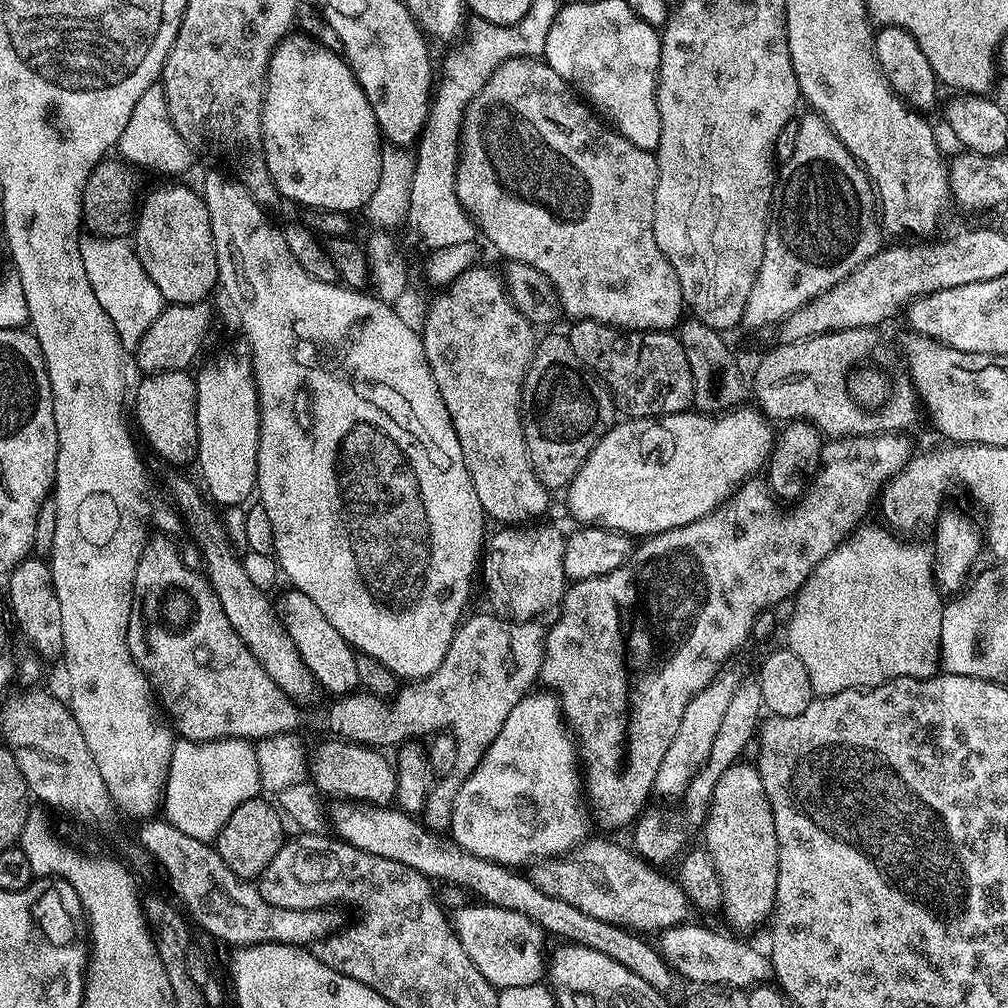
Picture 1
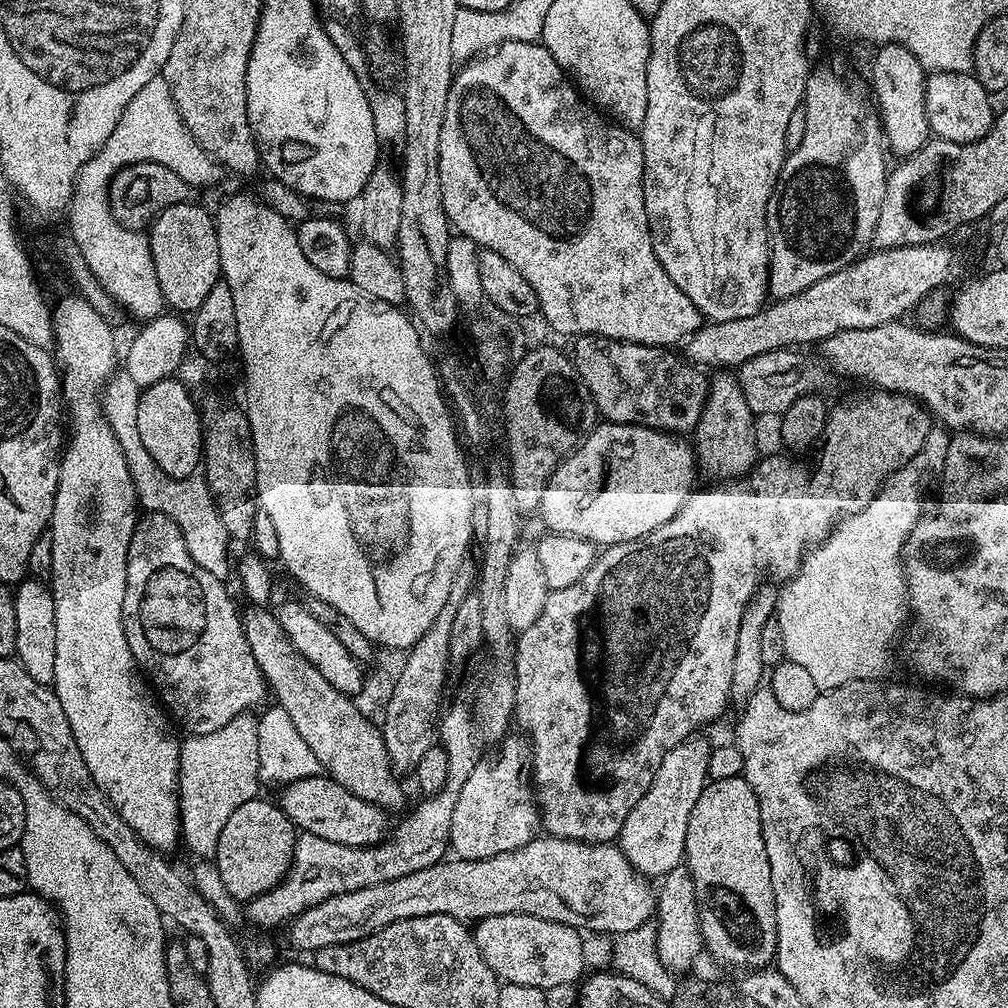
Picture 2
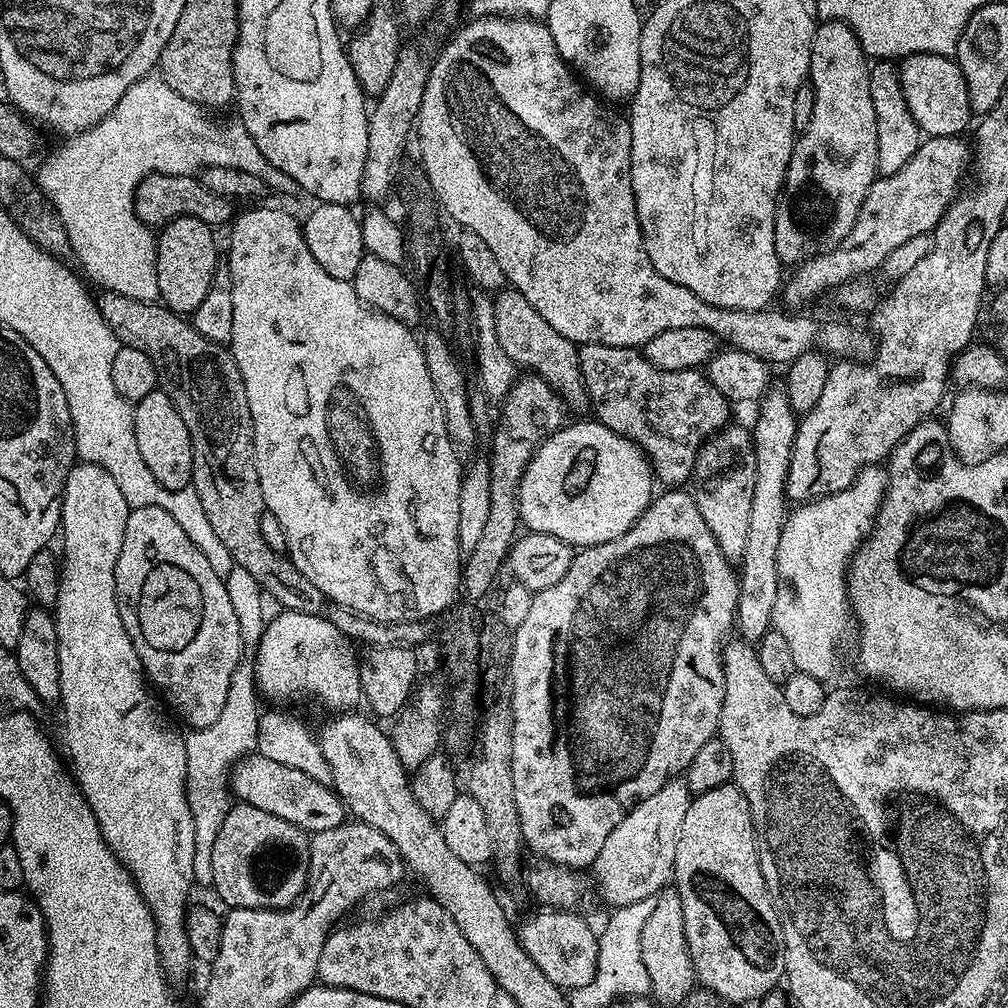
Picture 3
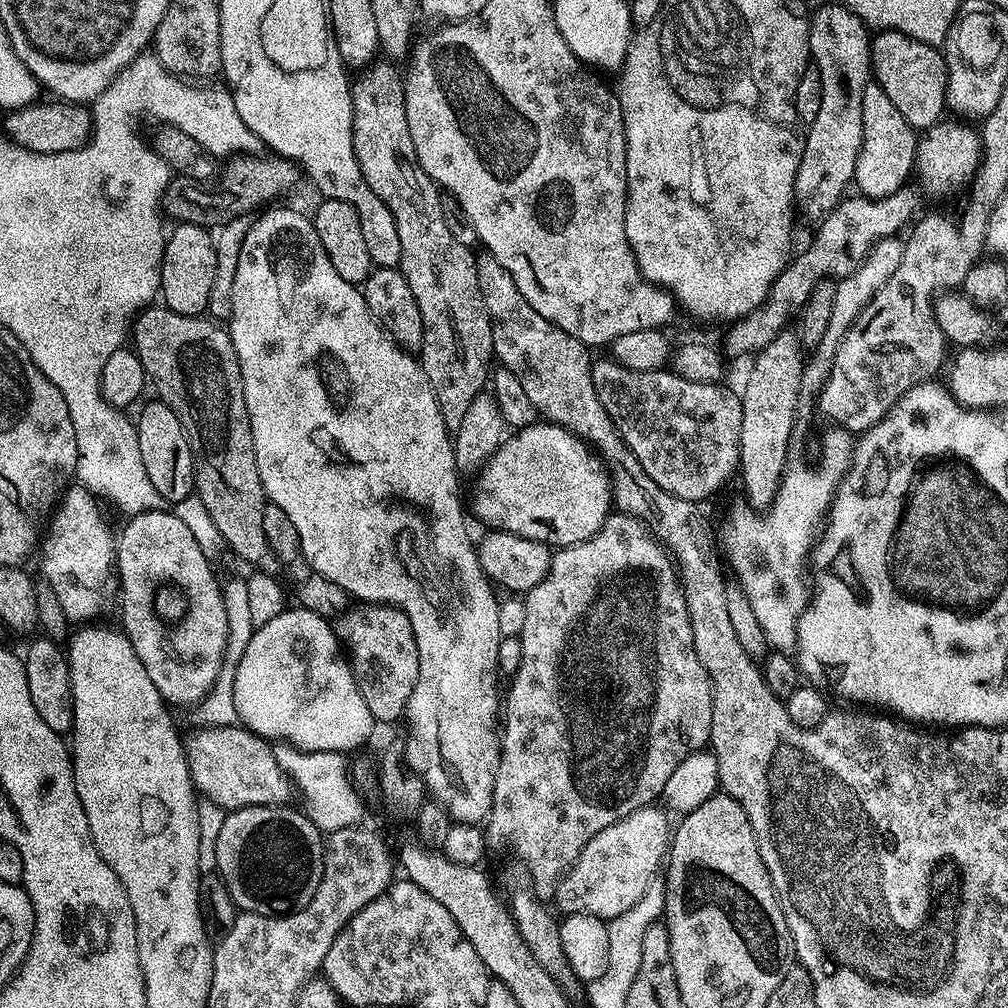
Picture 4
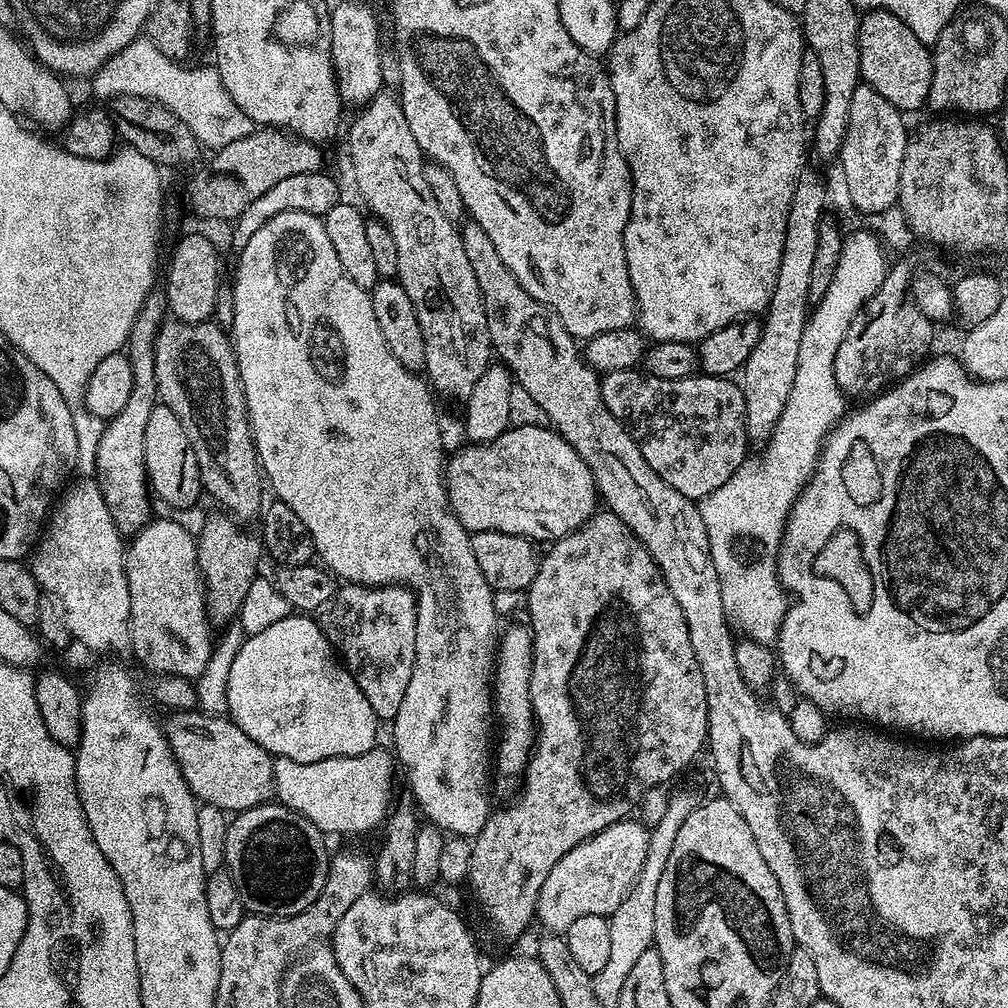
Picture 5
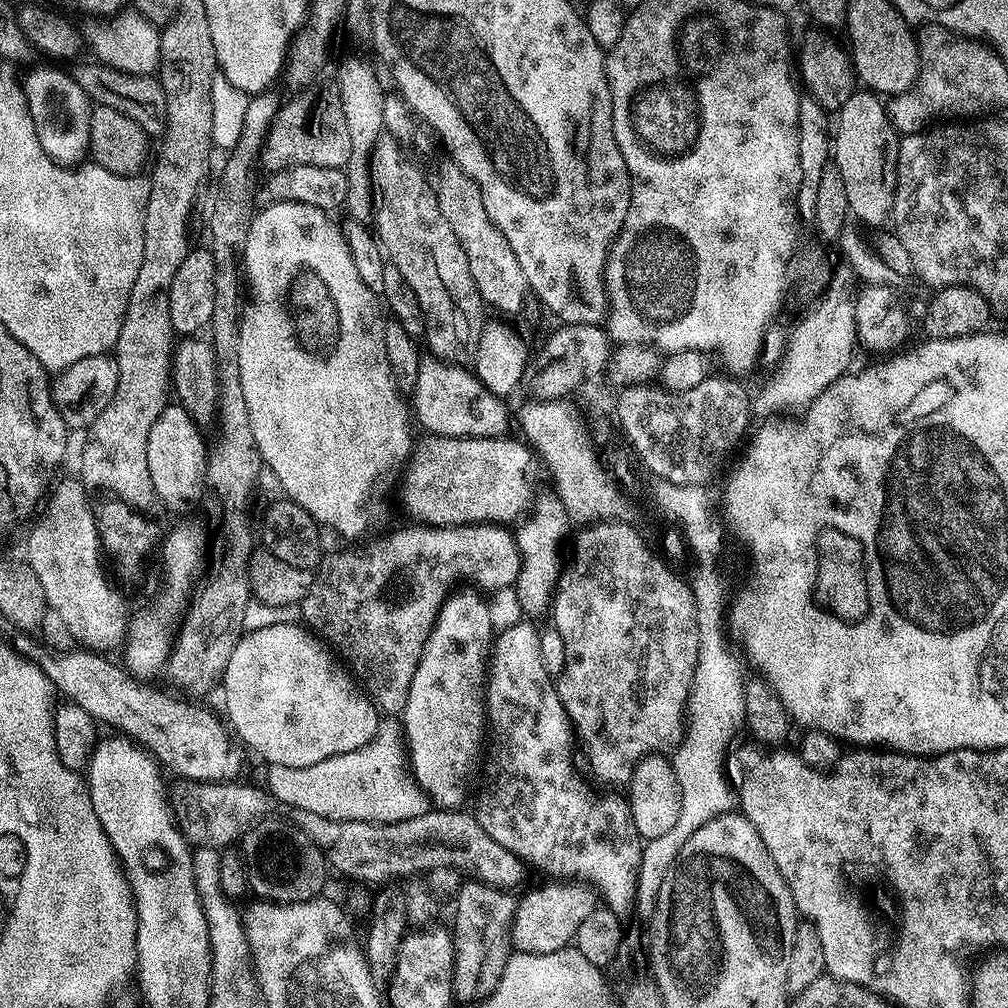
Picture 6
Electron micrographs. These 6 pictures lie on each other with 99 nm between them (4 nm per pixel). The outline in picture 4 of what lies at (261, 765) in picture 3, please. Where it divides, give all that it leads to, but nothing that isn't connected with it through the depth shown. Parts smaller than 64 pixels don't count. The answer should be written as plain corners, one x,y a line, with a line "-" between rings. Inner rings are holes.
206,726
200,731
186,740
188,769
193,785
213,804
225,810
235,810
255,804
284,806
291,801
288,799
292,792
294,794
293,780
284,773
282,766
278,766
278,758
274,758
272,753
272,744
263,736
249,732
244,726

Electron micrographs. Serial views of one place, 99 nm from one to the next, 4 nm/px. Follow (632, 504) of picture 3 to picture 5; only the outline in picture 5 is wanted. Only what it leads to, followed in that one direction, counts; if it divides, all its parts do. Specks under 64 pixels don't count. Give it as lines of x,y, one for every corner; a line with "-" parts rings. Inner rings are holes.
527,424
521,428
512,426
509,427
507,432
503,432
501,436
494,438
490,444
469,443
467,447
462,449
461,452
454,453
453,456
451,453
444,470
444,485
448,488
448,504
452,508
453,514
458,518
458,522
462,522
462,526
469,534
477,532
501,532
502,534
525,536
526,539
533,542
541,542
540,540
555,542
563,538
563,536
570,535
574,530
581,528
597,511
598,493
596,483
592,477
592,471
588,469
586,462
582,462
582,458
574,450
574,446
570,446
570,442
562,439
560,433
551,427
539,424

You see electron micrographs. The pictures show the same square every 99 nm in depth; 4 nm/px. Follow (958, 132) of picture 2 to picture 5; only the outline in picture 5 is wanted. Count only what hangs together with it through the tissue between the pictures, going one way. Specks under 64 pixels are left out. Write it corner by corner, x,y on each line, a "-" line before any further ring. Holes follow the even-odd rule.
881,8
865,11
860,18
858,48
861,81
878,90
886,102
904,114
927,105
932,82
932,53
929,45
923,44
902,18

